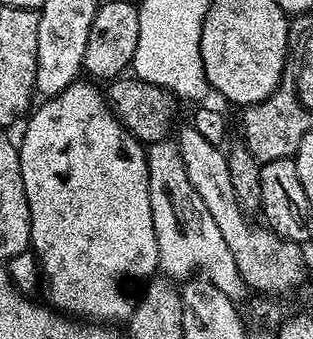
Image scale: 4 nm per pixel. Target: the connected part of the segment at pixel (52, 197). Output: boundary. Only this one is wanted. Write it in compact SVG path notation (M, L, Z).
M77 79L72 85L65 87L65 91L61 91L55 97L46 98L42 104L43 106L39 110L36 108L26 118L25 124L22 126L22 128L24 127L23 142L20 140L17 148L21 163L21 179L25 183L25 199L29 203L29 219L31 220L29 249L39 263L45 293L47 289L48 299L46 298L46 300L49 302L50 308L75 319L86 319L91 323L126 322L135 309L135 302L144 284L156 276L159 267L157 235L153 231L153 207L149 203L149 171L144 146L137 138L124 130L123 125L111 112L111 106L107 103L104 90L90 80Z

